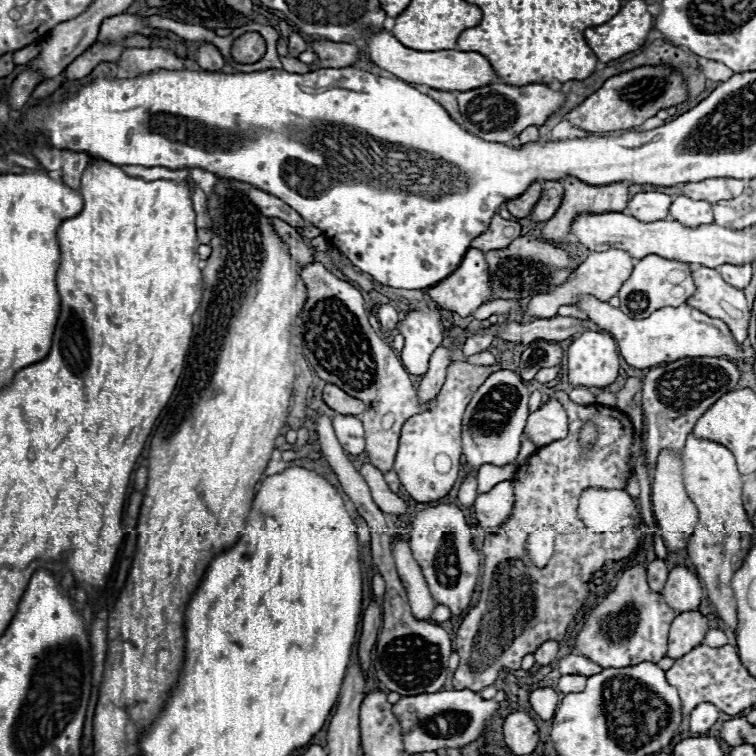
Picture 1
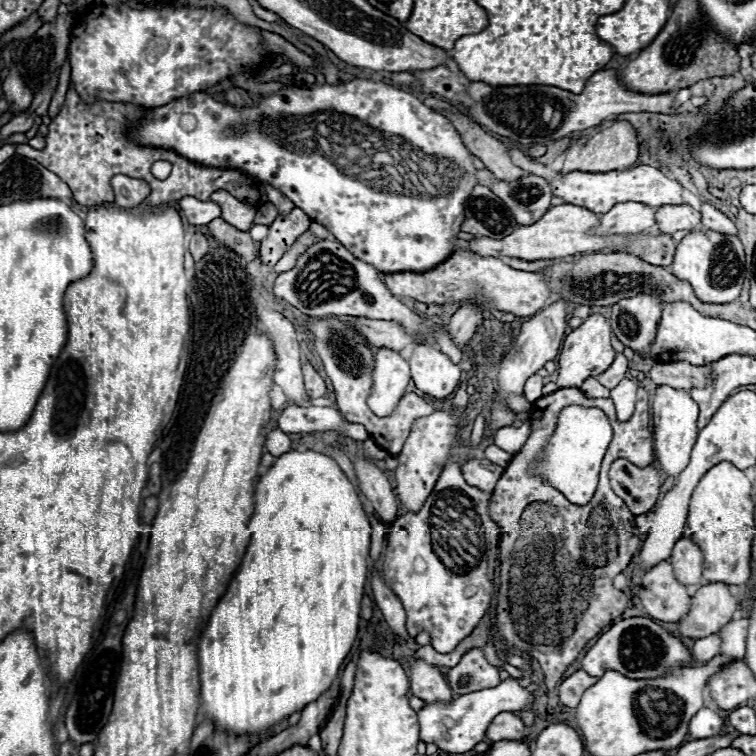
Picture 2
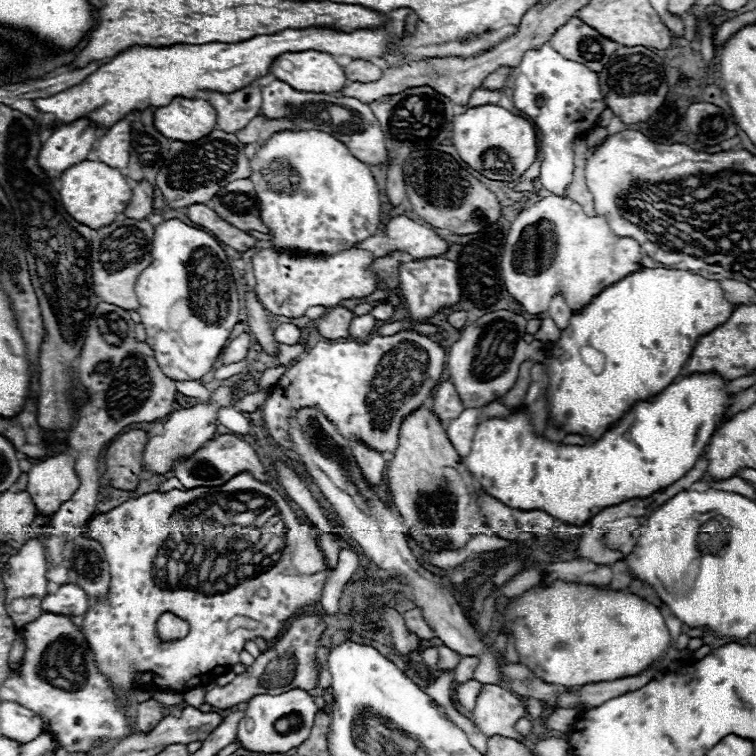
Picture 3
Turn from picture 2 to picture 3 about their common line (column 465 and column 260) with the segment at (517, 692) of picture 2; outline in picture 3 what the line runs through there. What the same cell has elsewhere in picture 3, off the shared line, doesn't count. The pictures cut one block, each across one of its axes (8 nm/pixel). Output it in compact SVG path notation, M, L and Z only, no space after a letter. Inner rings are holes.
M290 690L276 696L258 694L246 702L244 718L238 724L238 742L244 750L252 752L288 752L292 748L298 748L310 736L316 712L318 708L314 704L314 698L306 690ZM278 720L288 720L284 734L278 732Z

